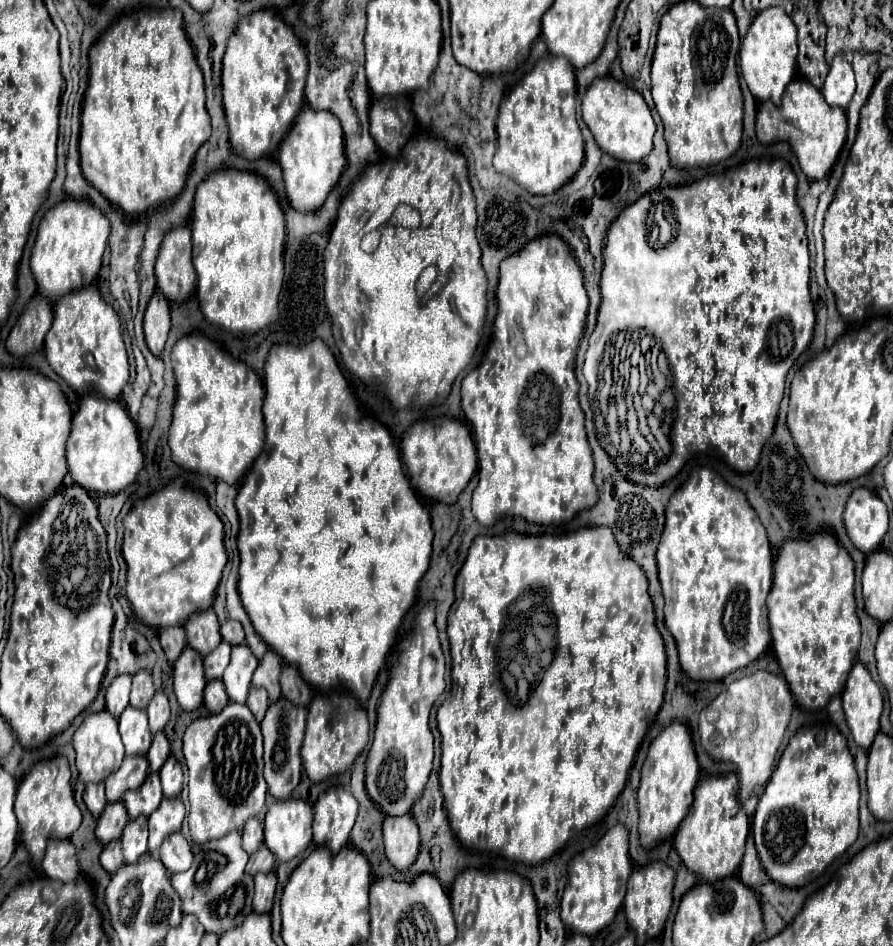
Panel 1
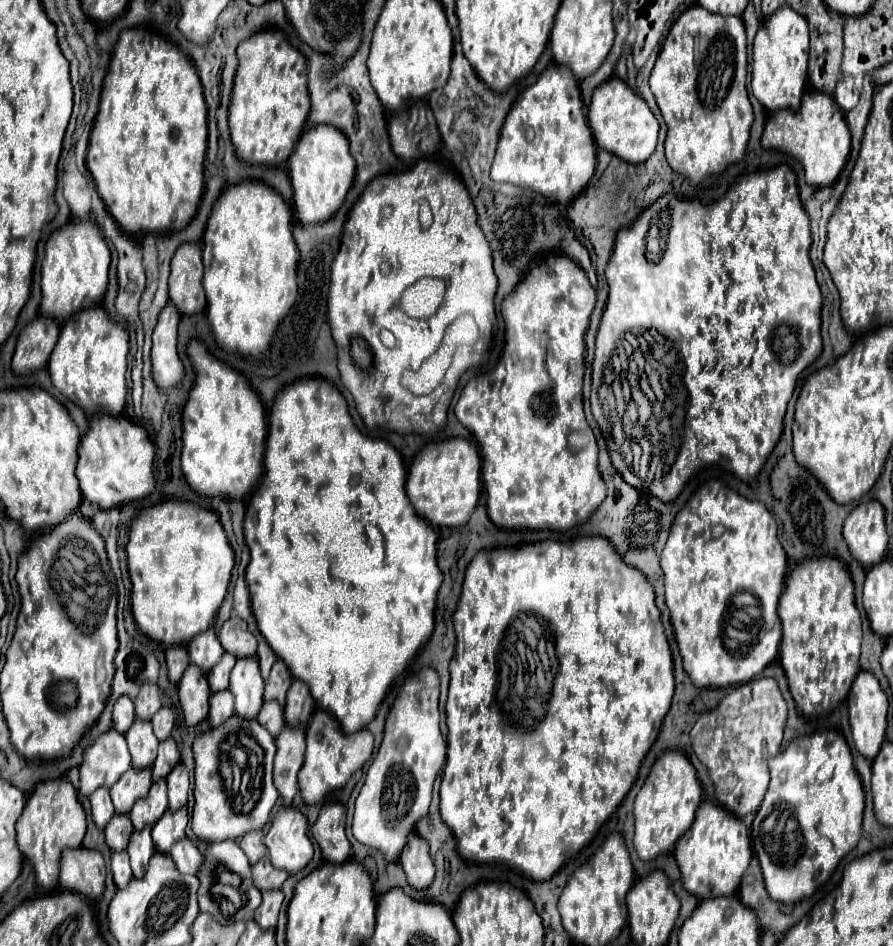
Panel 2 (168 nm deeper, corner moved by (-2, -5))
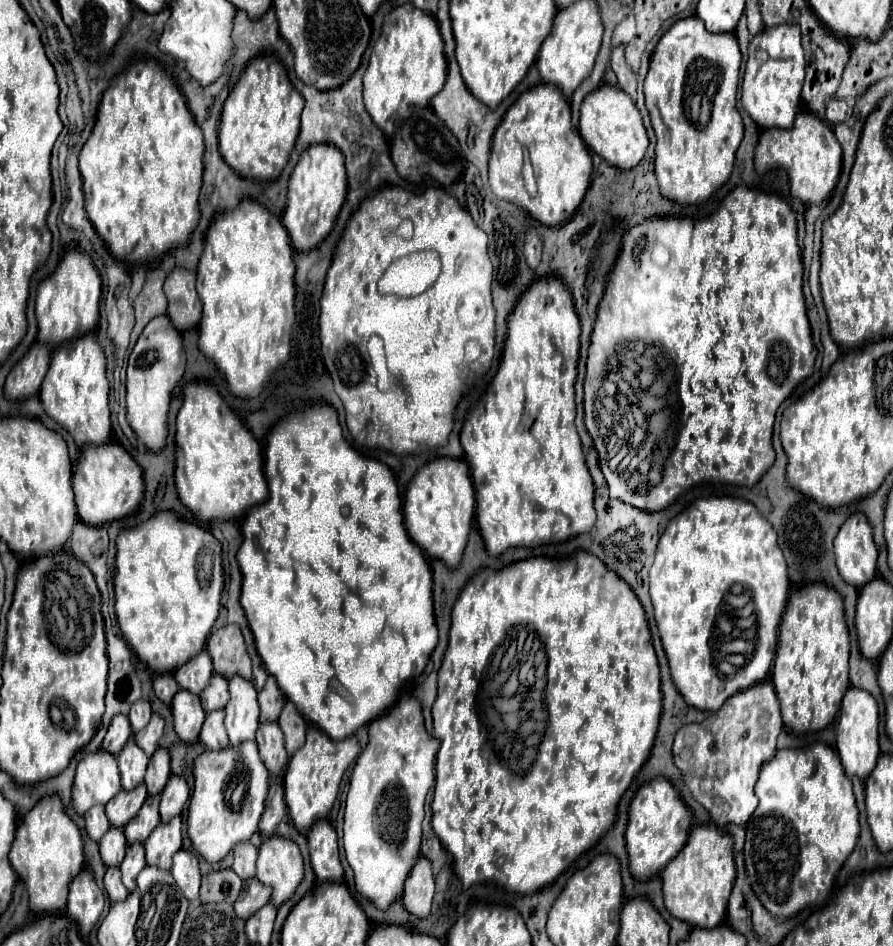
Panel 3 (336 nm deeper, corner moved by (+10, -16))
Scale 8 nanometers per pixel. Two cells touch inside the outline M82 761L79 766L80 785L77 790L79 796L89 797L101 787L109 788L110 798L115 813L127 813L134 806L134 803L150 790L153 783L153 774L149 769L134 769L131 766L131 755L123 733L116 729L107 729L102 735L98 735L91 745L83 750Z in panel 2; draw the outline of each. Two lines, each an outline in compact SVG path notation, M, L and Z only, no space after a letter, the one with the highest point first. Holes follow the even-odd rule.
M107 729L83 750L79 766L79 796L89 797L101 787L112 787L131 766L131 755L123 733Z
M130 769L125 775L119 777L112 787L109 787L110 798L115 809L115 813L127 813L134 806L134 803L150 790L153 783L153 774L149 769Z

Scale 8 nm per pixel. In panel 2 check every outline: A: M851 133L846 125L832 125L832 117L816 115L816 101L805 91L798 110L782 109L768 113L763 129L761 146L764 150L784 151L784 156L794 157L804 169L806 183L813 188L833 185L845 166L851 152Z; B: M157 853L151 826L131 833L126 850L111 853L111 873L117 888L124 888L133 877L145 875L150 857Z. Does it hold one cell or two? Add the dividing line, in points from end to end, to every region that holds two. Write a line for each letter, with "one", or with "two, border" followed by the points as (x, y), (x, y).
A: one
B: two, border (125, 850), (129, 863), (133, 876)

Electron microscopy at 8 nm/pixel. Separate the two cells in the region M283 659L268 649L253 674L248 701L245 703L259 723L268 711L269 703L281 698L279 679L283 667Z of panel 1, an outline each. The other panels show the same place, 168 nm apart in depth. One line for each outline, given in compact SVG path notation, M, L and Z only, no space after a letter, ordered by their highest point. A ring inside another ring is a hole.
M268 649L253 674L251 687L265 688L271 703L277 702L281 698L281 687L279 679L283 667L283 659Z
M251 687L248 701L245 704L248 705L248 708L250 708L258 723L264 719L269 703L269 696L265 688Z

